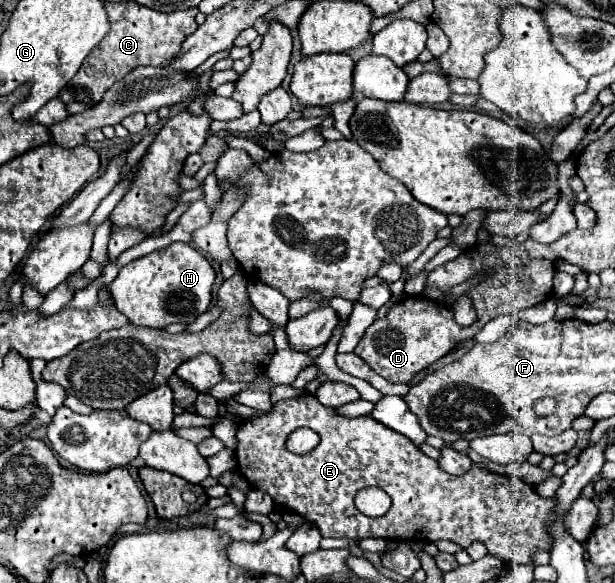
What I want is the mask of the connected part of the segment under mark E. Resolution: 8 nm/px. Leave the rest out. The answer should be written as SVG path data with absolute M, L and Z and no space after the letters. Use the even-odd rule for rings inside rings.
M314 395L306 399L286 399L278 401L274 409L262 419L244 421L238 429L238 449L236 459L242 475L250 481L252 487L266 491L276 503L286 505L306 521L314 523L322 537L348 537L348 539L364 539L364 537L382 537L394 541L438 541L448 539L456 545L468 549L472 541L480 541L488 547L488 553L500 557L508 565L530 565L536 551L550 551L550 531L548 523L554 519L562 519L566 531L578 541L584 543L588 535L596 527L598 509L588 497L578 497L564 517L556 513L556 497L540 497L536 489L522 481L520 477L490 473L478 469L476 465L464 477L452 477L436 465L434 459L426 457L408 437L400 433L392 433L372 417L338 417L334 409L320 405ZM300 427L310 427L320 435L320 443L304 455L294 455L286 449L286 439L292 431ZM362 487L380 487L390 499L392 507L382 517L366 517L354 505L354 495Z

